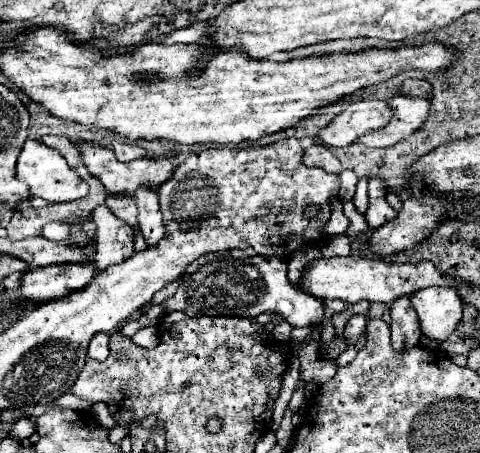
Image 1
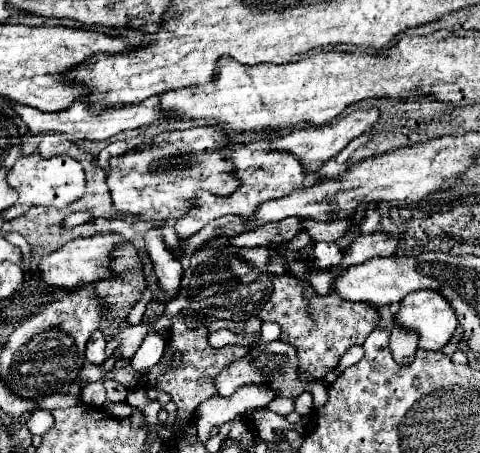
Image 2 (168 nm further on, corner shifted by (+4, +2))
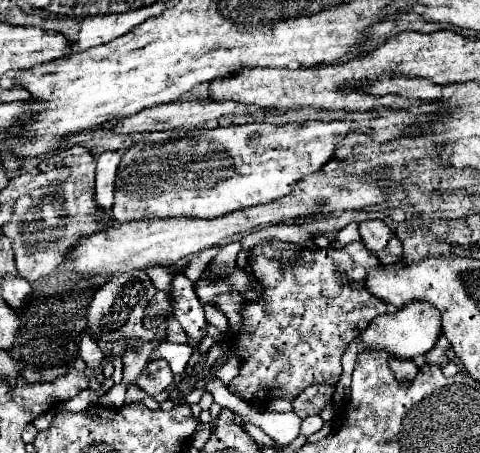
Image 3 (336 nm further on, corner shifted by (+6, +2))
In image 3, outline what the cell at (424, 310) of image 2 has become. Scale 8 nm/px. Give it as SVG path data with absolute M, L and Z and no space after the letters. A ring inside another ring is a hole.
M412 301L408 305L404 305L402 309L398 309L396 313L386 313L380 315L372 321L372 325L358 337L354 339L354 343L348 345L344 357L342 357L342 365L344 371L340 375L340 381L336 383L336 393L334 393L334 401L336 403L344 403L348 393L350 393L350 375L356 363L356 355L360 353L360 349L382 349L390 355L396 355L400 359L414 359L418 355L426 355L438 341L438 337L442 335L442 317L440 311L430 305L428 301Z

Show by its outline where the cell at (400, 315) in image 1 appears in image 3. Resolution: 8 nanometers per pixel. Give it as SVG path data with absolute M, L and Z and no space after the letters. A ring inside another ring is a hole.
M390 355L388 363L390 363L392 373L398 377L398 381L410 381L418 373L418 367L416 367L416 363L412 359L400 359L400 357Z

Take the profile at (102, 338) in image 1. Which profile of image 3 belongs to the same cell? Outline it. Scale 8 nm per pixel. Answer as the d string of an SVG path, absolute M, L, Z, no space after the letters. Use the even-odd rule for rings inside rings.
M84 333L82 335L82 339L80 339L80 357L84 359L84 363L90 367L90 369L94 369L94 367L100 367L100 363L102 363L102 351L100 351L100 347L96 345L96 341L88 335L88 333Z

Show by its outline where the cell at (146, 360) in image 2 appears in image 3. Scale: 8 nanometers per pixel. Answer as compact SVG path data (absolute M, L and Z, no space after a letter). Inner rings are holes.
M160 341L152 353L150 353L150 361L152 359L166 359L172 367L173 374L182 374L188 365L191 355L194 353L190 345L176 345L176 343L168 343L168 341Z

